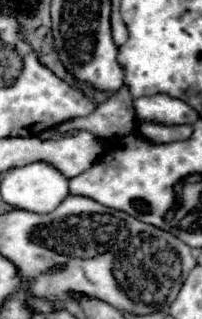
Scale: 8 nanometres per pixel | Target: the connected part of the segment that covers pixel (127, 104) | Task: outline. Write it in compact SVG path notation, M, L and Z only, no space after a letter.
M123 84L119 90L111 92L105 102L101 102L89 116L73 118L71 122L61 122L59 126L45 130L39 138L49 140L53 136L65 136L75 130L87 130L97 138L121 138L135 130L137 118L133 108L133 96Z

